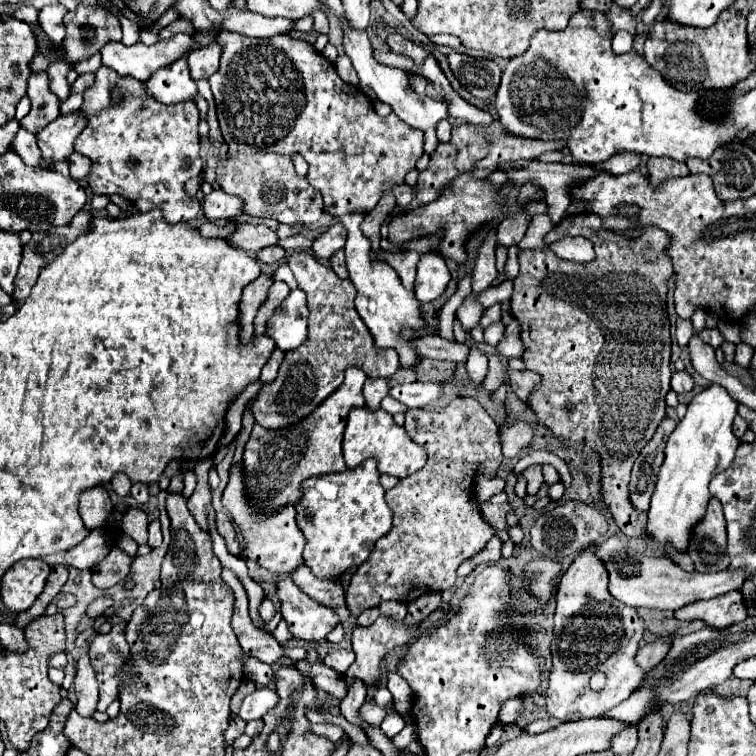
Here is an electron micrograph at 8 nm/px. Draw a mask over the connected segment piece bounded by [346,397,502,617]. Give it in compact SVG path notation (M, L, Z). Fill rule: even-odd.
M456 397L442 409L408 409L404 429L414 443L426 449L428 461L418 473L400 479L398 485L386 493L386 503L394 511L394 525L390 533L374 545L370 559L366 559L352 575L350 587L346 589L346 603L354 617L358 617L364 609L378 607L382 601L388 599L410 603L424 593L454 587L460 563L480 553L496 535L496 529L484 519L478 505L472 503L476 477L496 477L496 471L502 463L498 425L482 409L482 405L470 397Z

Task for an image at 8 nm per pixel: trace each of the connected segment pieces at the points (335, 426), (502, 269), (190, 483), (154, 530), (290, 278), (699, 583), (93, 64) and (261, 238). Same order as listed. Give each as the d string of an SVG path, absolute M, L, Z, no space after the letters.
M348 367L344 383L332 397L322 401L308 417L286 429L264 429L254 425L242 455L246 495L260 513L276 513L280 507L298 505L302 499L300 483L308 477L346 471L342 457L342 435L350 409L364 407L362 385L366 375L358 367Z
M498 247L496 249L496 269L498 269L496 283L500 283L506 277L506 249L504 247Z
M190 461L188 463L188 471L184 473L184 491L182 491L182 495L184 495L184 499L190 499L190 495L192 495L192 491L194 491L194 487L196 487L196 475L194 475L194 461Z
M160 521L150 523L148 527L148 545L150 547L158 547L162 543L162 533L160 533Z
M282 264L277 268L274 273L274 281L284 281L290 287L291 291L298 286L297 281L287 264Z
M608 537L596 543L594 553L598 555L598 559L602 559L610 575L610 595L630 607L656 607L676 611L694 601L712 599L734 589L738 591L744 583L744 575L740 575L740 571L736 571L736 575L732 575L732 571L728 569L720 573L686 573L676 563L668 561L668 557L652 557L644 549L644 543L640 539Z
M98 53L92 55L92 57L88 57L88 59L84 59L84 61L80 61L80 63L74 63L72 65L72 69L78 71L78 73L86 73L86 71L96 73L98 67L100 67L100 55Z
M248 223L240 225L240 227L236 229L236 233L232 233L232 235L228 237L228 241L230 241L234 247L240 247L240 249L244 249L244 251L248 251L248 253L250 253L250 251L256 253L256 251L260 251L262 247L274 247L274 245L280 243L278 235L276 235L274 231L270 231L266 225L248 225Z

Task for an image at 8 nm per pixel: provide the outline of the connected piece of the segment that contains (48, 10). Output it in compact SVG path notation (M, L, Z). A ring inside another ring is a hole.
M60 3L48 5L40 11L40 27L48 35L48 39L54 47L60 47L60 43L64 41L64 35L66 35L64 21L62 21L64 15L66 15L66 7L62 7Z

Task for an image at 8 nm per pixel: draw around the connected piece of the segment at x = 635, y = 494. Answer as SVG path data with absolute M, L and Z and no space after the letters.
M664 417L660 427L656 429L654 437L648 441L648 445L642 449L638 461L634 463L632 469L632 479L630 479L630 503L636 507L636 511L644 513L650 507L650 495L656 487L658 471L664 461L664 447L674 431L676 421Z

